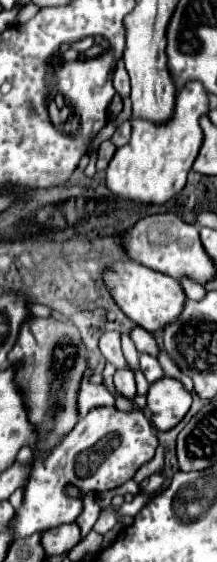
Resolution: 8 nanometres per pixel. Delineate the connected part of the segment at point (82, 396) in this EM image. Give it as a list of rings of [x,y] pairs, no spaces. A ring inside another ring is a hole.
[[[86,373],[78,393],[80,417],[84,417],[92,407],[100,407],[100,405],[114,405],[114,395],[104,385],[88,383],[88,373]]]

